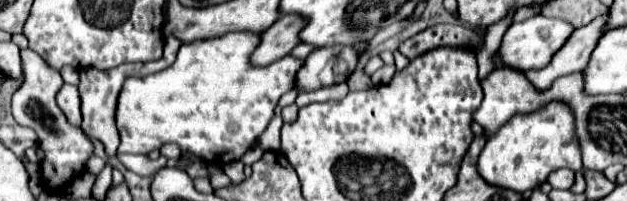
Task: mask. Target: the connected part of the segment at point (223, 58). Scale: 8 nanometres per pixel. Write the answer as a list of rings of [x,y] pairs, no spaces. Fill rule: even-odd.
[[[226,33],[222,37],[214,37],[214,39],[200,39],[200,41],[192,41],[192,43],[184,43],[178,51],[178,57],[174,61],[172,67],[160,71],[160,73],[152,73],[144,79],[136,79],[136,77],[130,77],[122,91],[120,91],[120,97],[118,97],[118,111],[116,111],[116,125],[118,125],[118,131],[120,131],[120,149],[118,153],[150,153],[152,149],[160,149],[164,143],[178,143],[182,151],[190,151],[194,153],[198,159],[202,159],[204,163],[210,163],[210,165],[226,165],[226,163],[232,163],[232,161],[238,161],[254,143],[256,139],[264,133],[264,129],[268,127],[270,119],[274,117],[274,109],[280,101],[280,97],[288,91],[294,89],[294,83],[296,83],[296,73],[300,71],[300,67],[304,65],[302,59],[296,59],[292,55],[286,55],[274,63],[270,63],[268,67],[256,67],[250,63],[250,55],[254,53],[254,49],[258,47],[260,43],[260,33]]]

